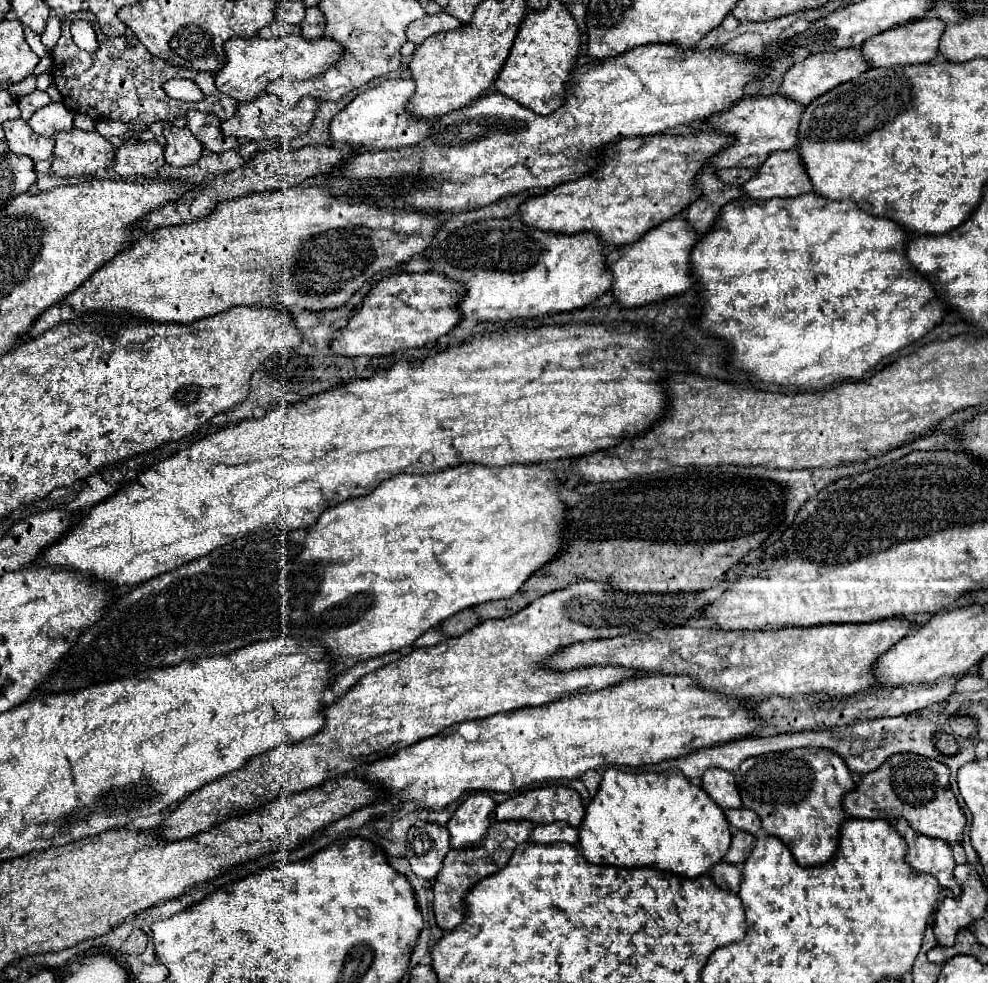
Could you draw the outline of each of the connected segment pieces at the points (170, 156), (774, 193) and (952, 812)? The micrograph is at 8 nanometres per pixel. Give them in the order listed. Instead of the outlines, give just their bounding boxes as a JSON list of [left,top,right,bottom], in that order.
[[163,126,203,166],[743,148,811,200],[843,754,965,844]]

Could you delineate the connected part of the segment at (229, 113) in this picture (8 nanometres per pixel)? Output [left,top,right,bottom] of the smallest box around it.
[51,10,237,126]

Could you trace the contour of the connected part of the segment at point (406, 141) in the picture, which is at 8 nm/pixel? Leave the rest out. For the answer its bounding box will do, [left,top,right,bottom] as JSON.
[331,78,431,150]

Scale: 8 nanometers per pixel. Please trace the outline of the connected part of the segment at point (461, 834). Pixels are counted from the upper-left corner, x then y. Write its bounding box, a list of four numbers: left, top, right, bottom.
[447,792,495,848]

